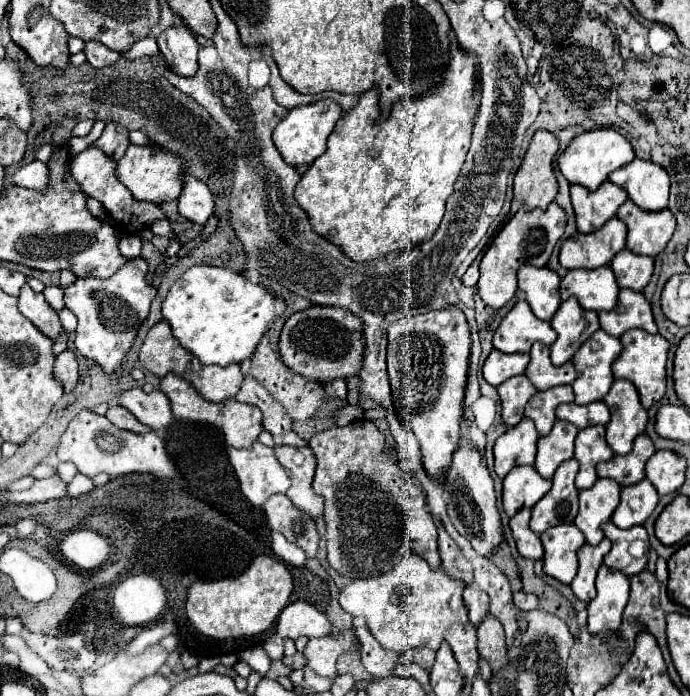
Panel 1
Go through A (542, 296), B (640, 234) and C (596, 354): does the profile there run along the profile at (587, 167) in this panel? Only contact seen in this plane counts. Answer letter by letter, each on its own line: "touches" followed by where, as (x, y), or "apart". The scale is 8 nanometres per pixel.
A: apart
B: apart
C: apart

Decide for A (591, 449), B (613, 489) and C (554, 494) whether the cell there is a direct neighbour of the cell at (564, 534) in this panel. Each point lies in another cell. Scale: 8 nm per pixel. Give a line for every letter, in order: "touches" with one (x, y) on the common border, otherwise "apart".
A: apart
B: touches (580, 531)
C: touches (556, 525)

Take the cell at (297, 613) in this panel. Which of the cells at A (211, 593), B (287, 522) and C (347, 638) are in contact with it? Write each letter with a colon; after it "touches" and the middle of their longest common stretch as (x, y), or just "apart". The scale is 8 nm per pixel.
A: touches (279, 615)
B: apart
C: touches (322, 635)

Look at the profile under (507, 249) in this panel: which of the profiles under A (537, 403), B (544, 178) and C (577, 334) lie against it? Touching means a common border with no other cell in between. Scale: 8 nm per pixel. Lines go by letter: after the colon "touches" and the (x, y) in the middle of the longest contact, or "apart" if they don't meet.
A: apart
B: touches (535, 207)
C: apart

